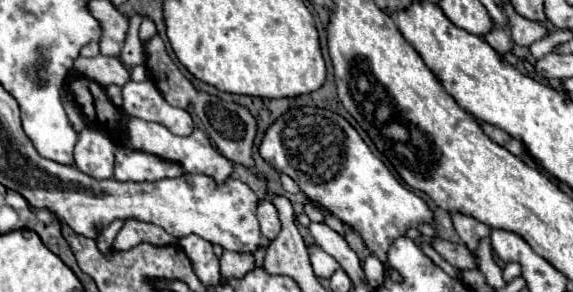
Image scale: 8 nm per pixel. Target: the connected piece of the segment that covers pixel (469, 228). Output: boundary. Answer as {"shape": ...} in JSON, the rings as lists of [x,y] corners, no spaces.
{"shape":[[[453,212],[451,218],[453,218],[457,234],[467,244],[467,248],[471,248],[471,252],[475,252],[475,244],[491,232],[489,226],[485,226],[483,222],[479,222],[473,216],[467,216],[467,214],[461,214],[461,212]]]}

